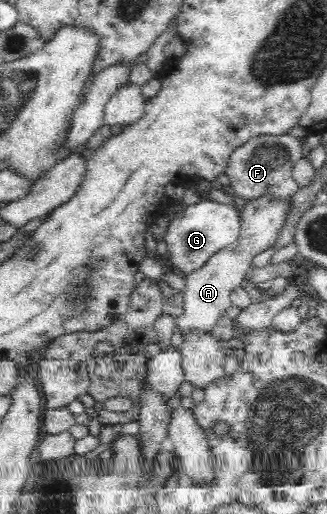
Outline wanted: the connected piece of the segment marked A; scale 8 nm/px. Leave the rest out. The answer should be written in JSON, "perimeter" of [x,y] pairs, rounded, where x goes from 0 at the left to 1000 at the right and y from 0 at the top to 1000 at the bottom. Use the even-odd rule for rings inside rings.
{"perimeter":[[[801,377],[798,383],[740,393],[737,449],[728,465],[648,496],[624,519],[584,529],[581,535],[563,535],[569,562],[560,566],[560,588],[569,609],[550,621],[535,621],[550,646],[569,648],[581,640],[636,644],[654,636],[703,597],[706,566],[743,551],[746,535],[761,531],[777,500],[841,481],[893,397],[893,381],[838,385],[832,377]]]}

